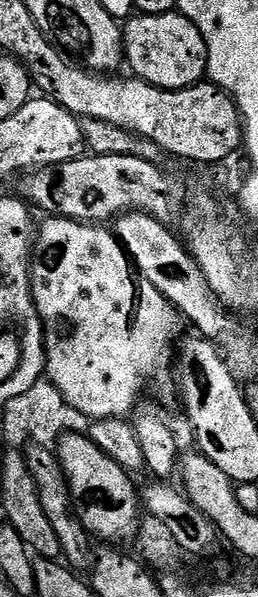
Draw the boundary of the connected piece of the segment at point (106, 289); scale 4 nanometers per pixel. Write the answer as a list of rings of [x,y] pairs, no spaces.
[[[52,215],[47,218],[48,222],[44,226],[39,226],[38,236],[34,241],[34,260],[30,266],[32,270],[32,301],[36,304],[36,310],[40,316],[41,323],[44,324],[44,350],[46,351],[47,380],[51,381],[54,387],[61,392],[66,403],[80,413],[81,418],[101,419],[101,418],[131,418],[144,396],[144,388],[151,381],[156,381],[159,377],[164,377],[168,373],[168,368],[174,365],[174,343],[179,342],[186,333],[186,322],[183,314],[173,307],[162,291],[154,287],[154,283],[146,280],[133,265],[128,252],[120,244],[120,238],[115,232],[106,230],[96,223],[81,223],[72,221],[68,217]]]

